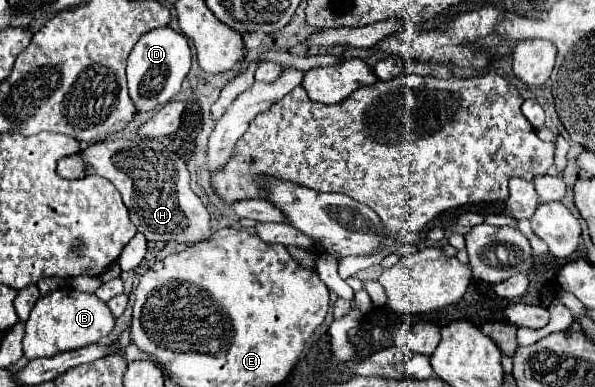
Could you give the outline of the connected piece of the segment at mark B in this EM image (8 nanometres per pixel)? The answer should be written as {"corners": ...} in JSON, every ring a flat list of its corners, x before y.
{"corners":[[56,289,48,297,40,297,30,311,24,335,24,357,52,357,56,353,74,351,96,343,100,337,108,335,114,327,114,317,104,301,96,295,80,293,74,289]]}

